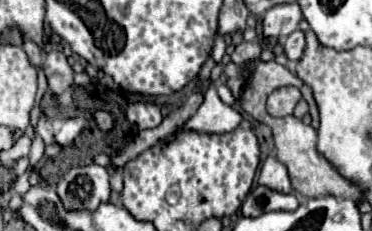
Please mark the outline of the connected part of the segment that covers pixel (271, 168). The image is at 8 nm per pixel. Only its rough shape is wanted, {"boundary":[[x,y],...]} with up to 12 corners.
{"boundary":[[273,156],[263,162],[259,184],[293,192],[287,168]]}

